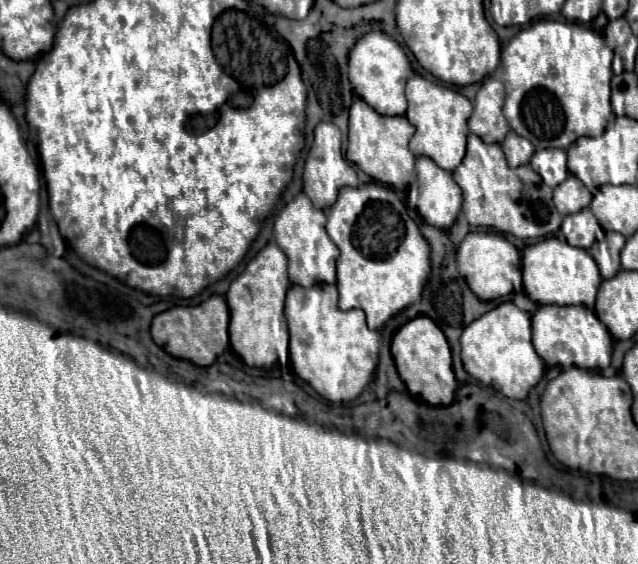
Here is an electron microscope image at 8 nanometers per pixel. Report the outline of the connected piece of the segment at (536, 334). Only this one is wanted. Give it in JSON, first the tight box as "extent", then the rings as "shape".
{"extent":[533,305,613,369],"shape":[[[541,305],[533,313],[533,347],[547,365],[605,369],[611,361],[613,339],[607,327],[585,305]]]}

